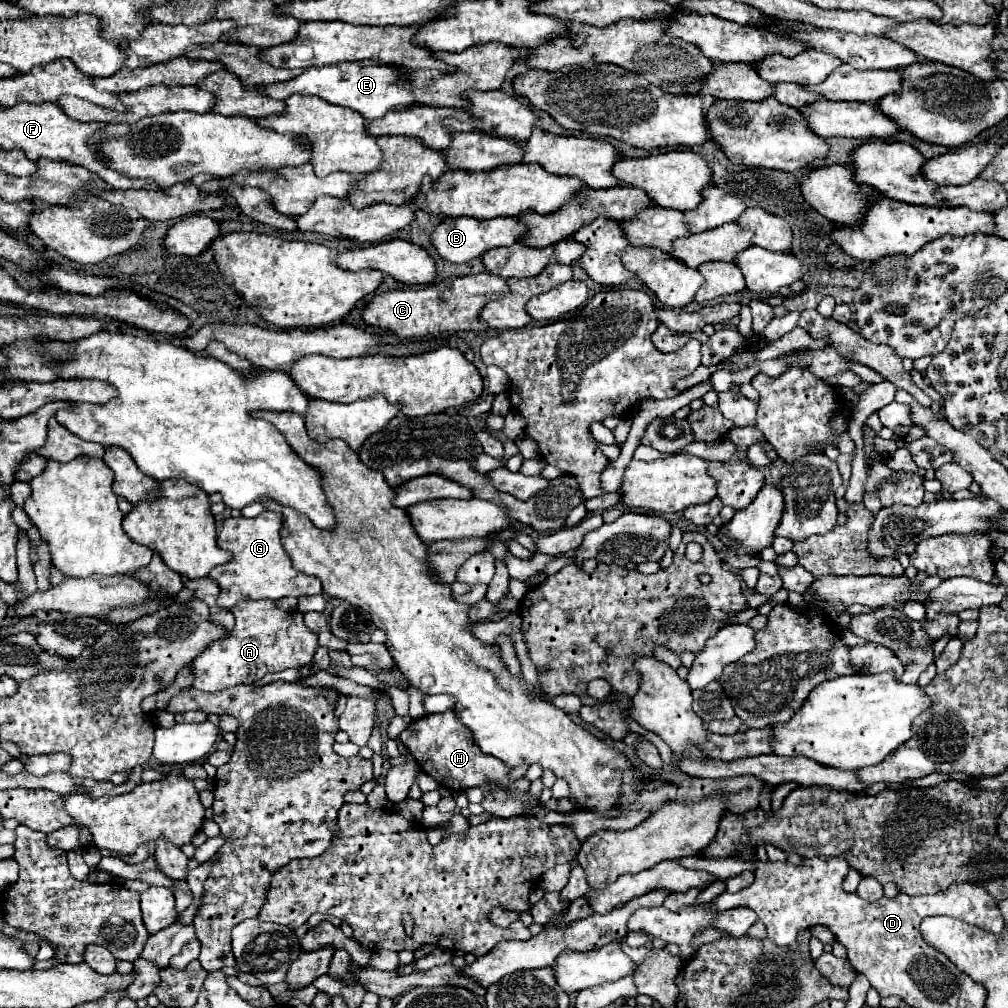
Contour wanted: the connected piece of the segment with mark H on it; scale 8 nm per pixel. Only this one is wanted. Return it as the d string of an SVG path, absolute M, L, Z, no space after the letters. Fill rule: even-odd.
M444 712L444 714L426 714L418 720L414 720L402 734L400 734L400 742L410 750L410 754L416 758L416 762L422 766L422 770L432 776L434 780L438 780L440 786L446 786L450 790L456 792L464 792L472 786L482 788L484 792L484 810L492 816L514 816L514 814L522 814L524 804L518 800L510 800L510 802L494 802L488 794L490 794L490 786L488 782L496 782L504 788L510 788L512 792L516 792L518 796L522 796L528 788L530 782L528 778L520 778L520 780L510 780L510 770L500 758L488 756L480 750L480 746L474 742L472 732L462 724L462 720L452 712Z

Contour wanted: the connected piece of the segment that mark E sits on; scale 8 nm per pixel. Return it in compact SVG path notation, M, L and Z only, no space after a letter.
M356 60L356 62L340 62L340 64L332 64L332 66L308 68L292 80L268 84L260 90L274 100L286 100L292 94L314 94L314 96L328 100L330 104L352 108L358 114L362 114L366 120L382 118L388 110L394 110L398 106L410 106L416 102L410 86L406 82L402 82L396 68L382 66L372 60Z

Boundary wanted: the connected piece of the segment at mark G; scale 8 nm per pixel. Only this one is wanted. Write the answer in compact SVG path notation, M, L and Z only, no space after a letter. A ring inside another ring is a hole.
M264 510L256 518L228 518L222 524L222 530L218 534L218 546L222 550L228 550L232 554L232 560L224 566L214 568L208 576L220 586L218 606L232 608L240 600L278 600L284 596L300 598L304 594L324 594L320 580L314 576L296 572L292 566L290 556L284 552L280 542L280 524L282 516L280 512Z

